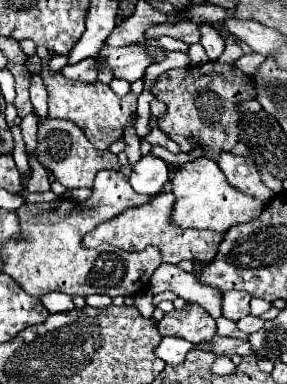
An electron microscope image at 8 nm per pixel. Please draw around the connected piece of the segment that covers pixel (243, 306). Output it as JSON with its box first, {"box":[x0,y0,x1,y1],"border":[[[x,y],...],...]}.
{"box":[222,292,250,322],"border":[[[224,292],[224,300],[222,300],[222,314],[228,320],[238,322],[240,318],[250,314],[250,294],[246,296],[246,292]]]}

